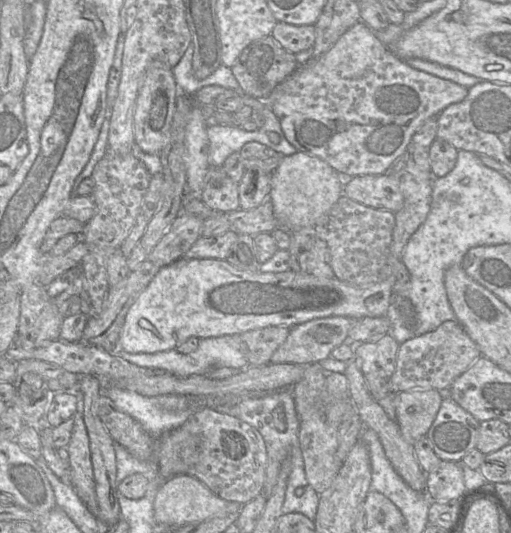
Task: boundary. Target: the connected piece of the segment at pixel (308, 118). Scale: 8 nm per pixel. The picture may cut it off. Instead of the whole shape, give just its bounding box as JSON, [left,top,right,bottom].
[266,21,468,178]

